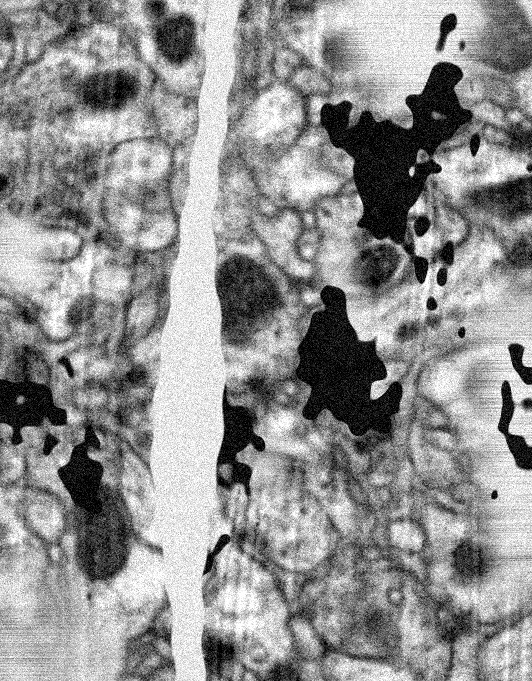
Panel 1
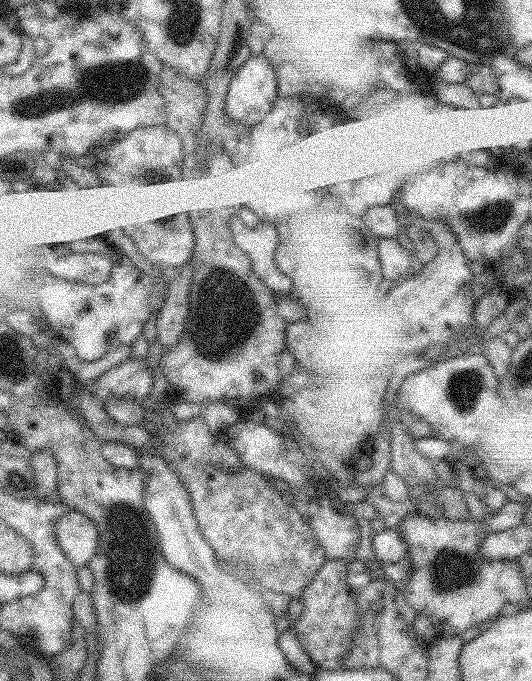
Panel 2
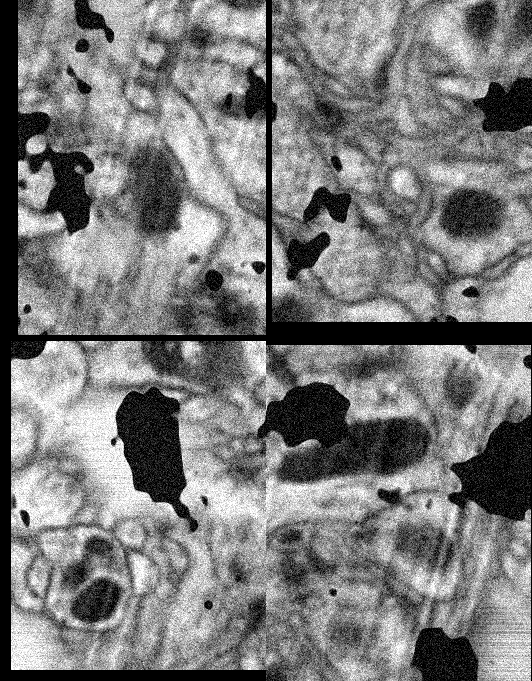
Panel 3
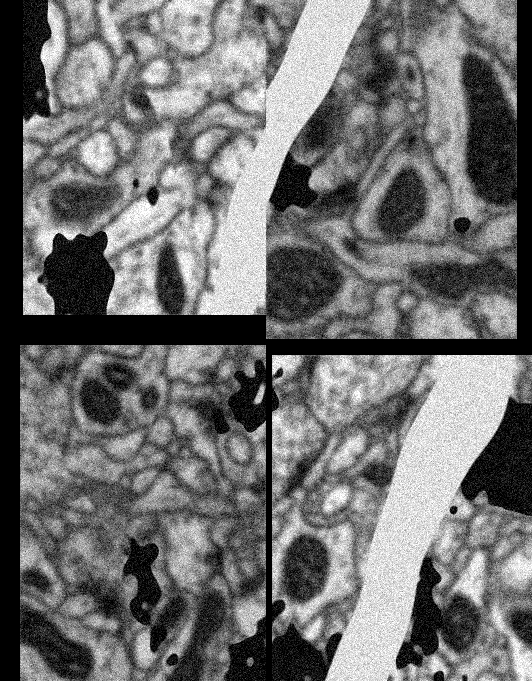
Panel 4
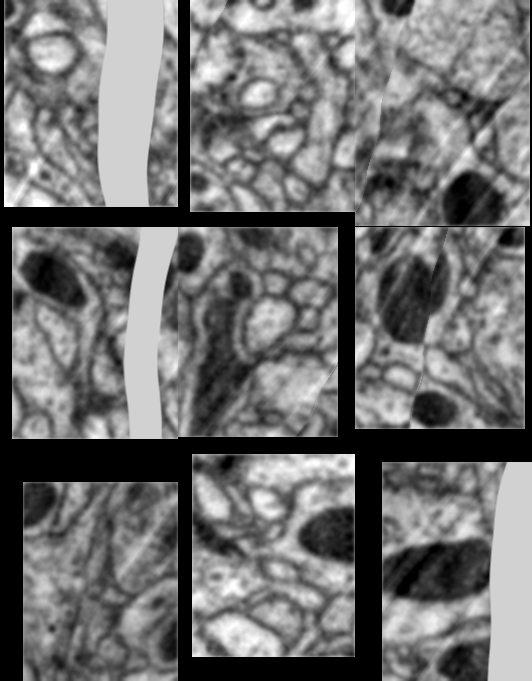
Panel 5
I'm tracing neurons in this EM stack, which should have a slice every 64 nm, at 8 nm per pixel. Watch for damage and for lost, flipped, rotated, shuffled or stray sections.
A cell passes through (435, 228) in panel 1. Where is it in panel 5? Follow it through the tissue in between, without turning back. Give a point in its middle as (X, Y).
(79, 495)

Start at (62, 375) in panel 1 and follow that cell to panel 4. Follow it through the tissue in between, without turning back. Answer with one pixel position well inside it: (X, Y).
(235, 163)

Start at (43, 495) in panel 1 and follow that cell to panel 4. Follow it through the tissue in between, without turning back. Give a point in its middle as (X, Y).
(97, 154)

